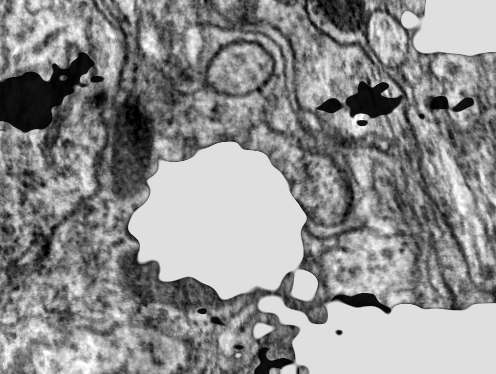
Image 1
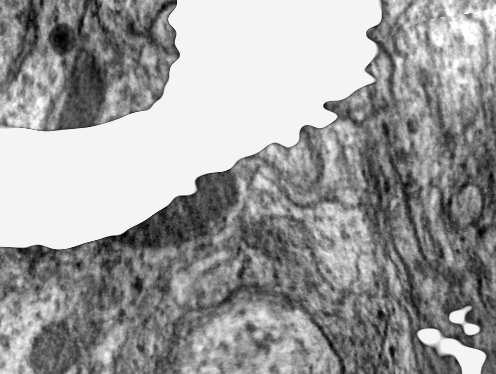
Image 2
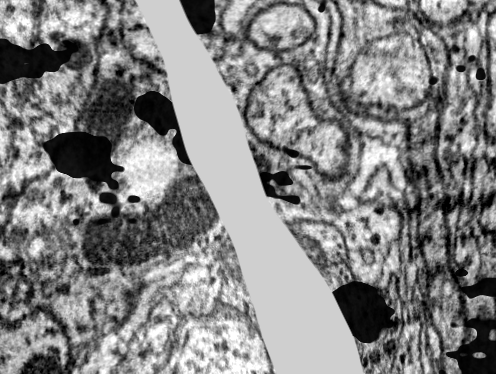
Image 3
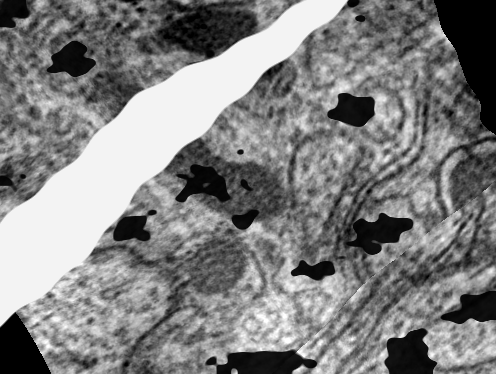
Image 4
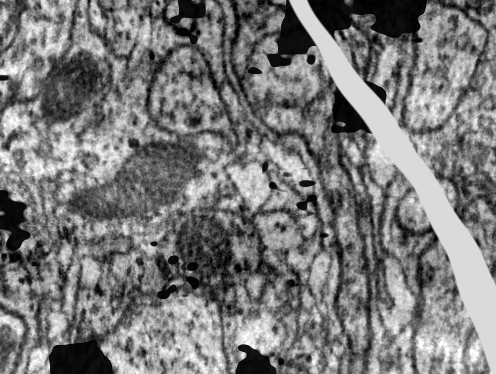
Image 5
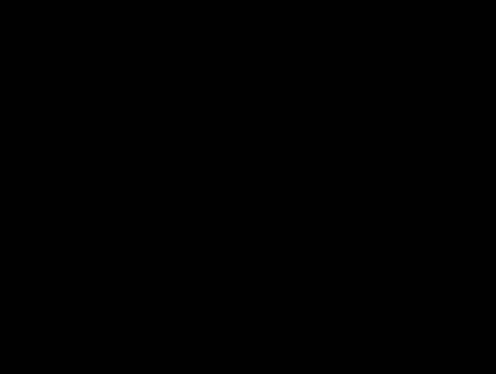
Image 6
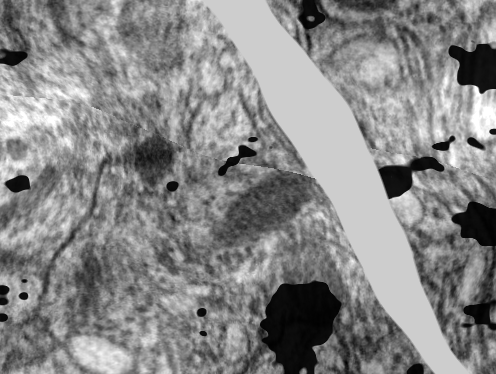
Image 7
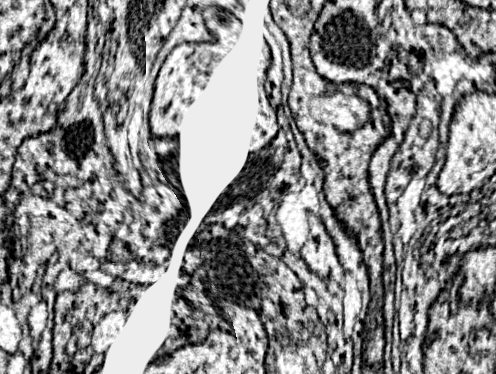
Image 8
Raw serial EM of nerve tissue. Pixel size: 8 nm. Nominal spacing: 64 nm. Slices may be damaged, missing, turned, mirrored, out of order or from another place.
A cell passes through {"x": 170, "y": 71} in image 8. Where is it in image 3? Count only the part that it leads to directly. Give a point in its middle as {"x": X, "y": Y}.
{"x": 279, "y": 113}

